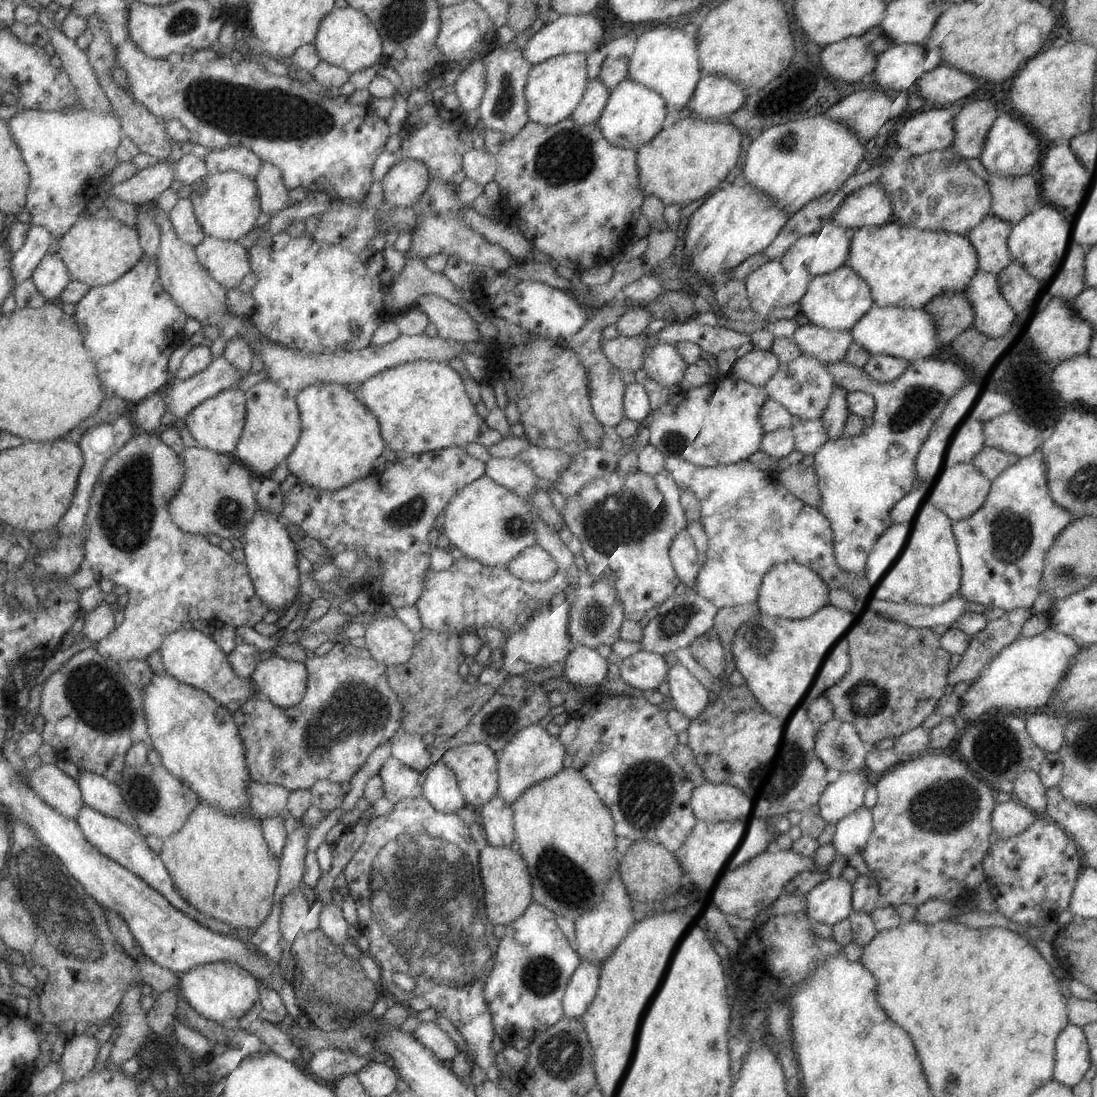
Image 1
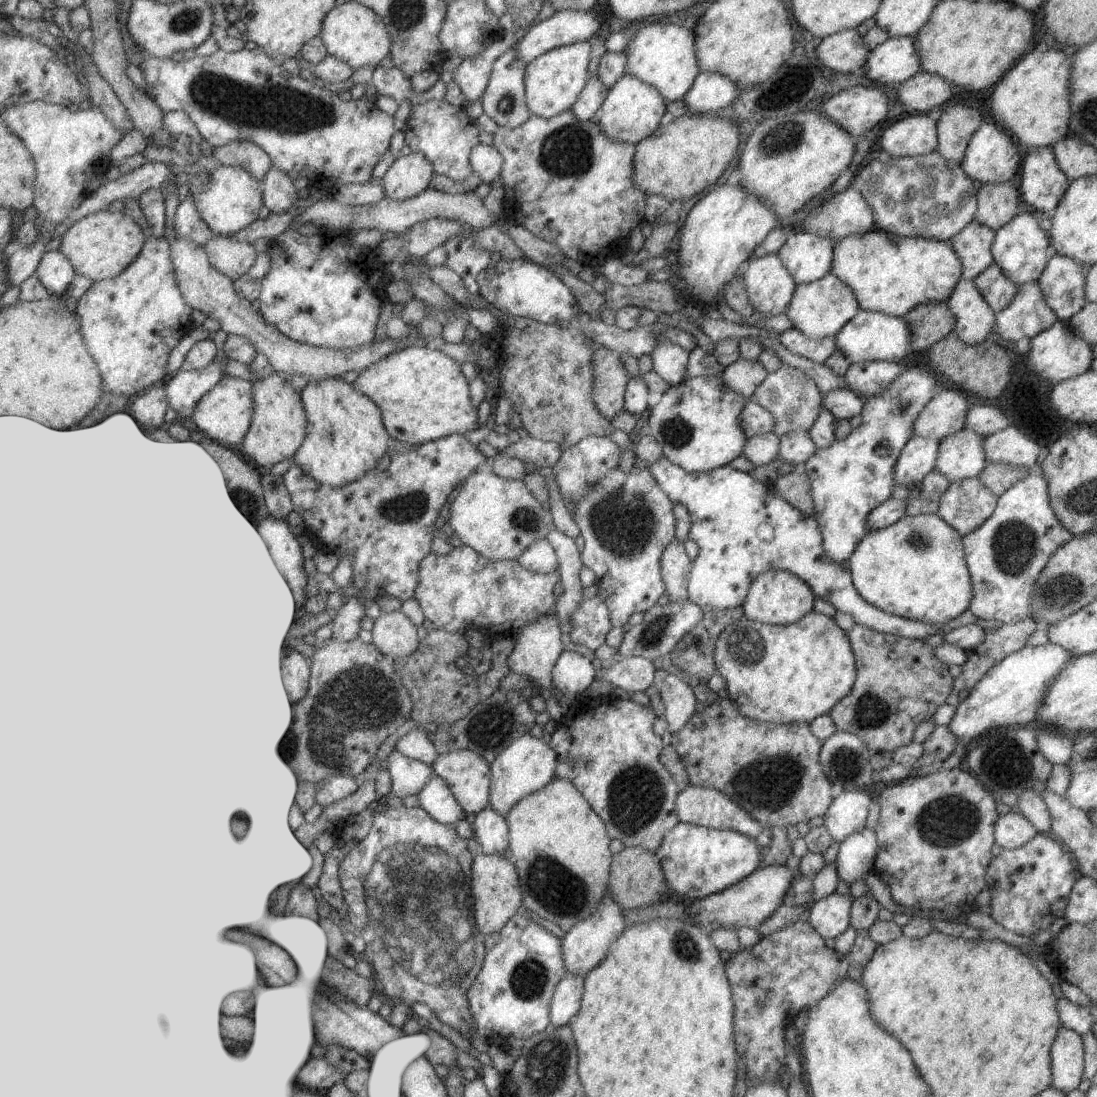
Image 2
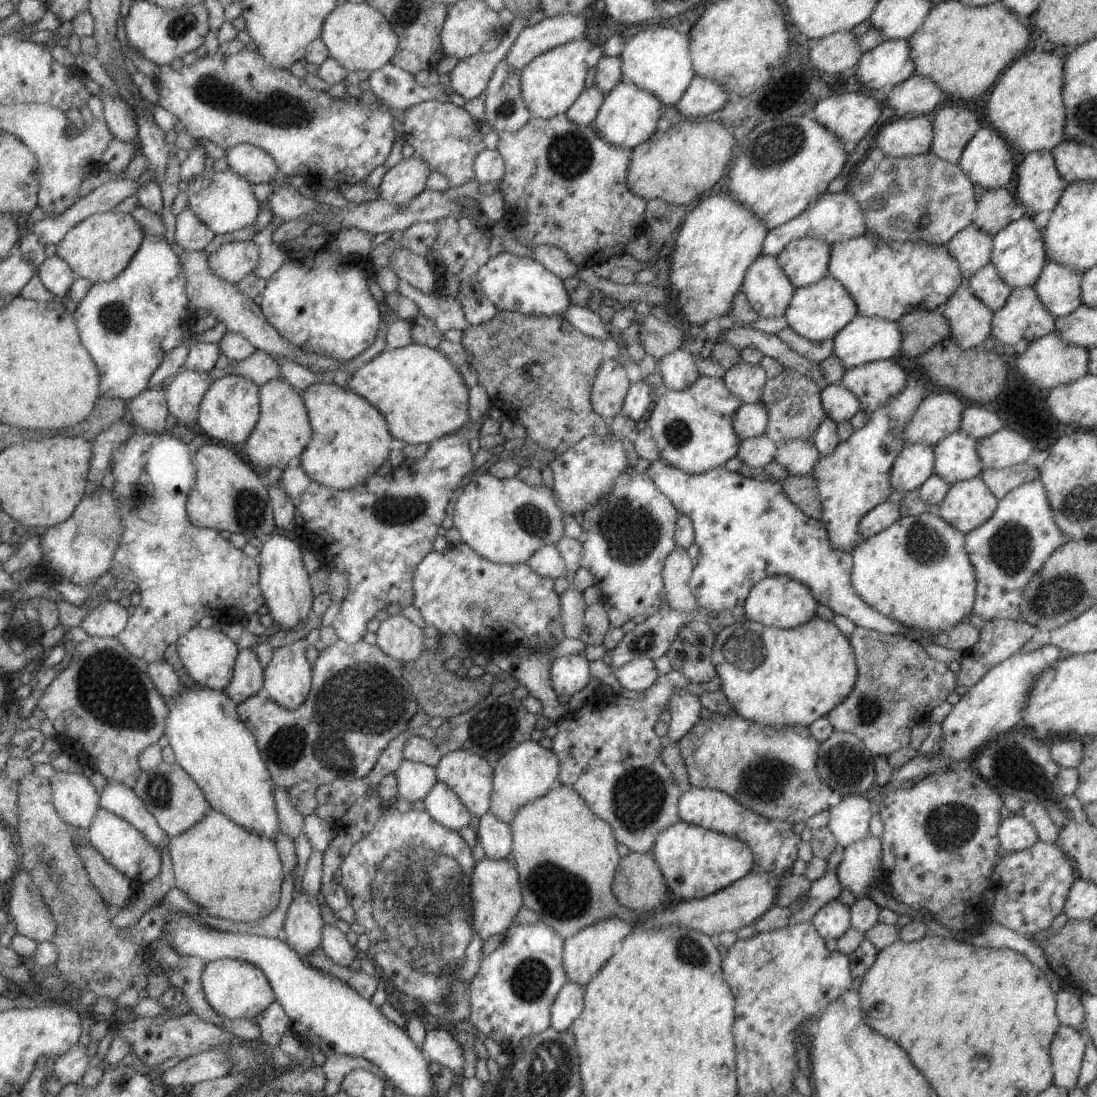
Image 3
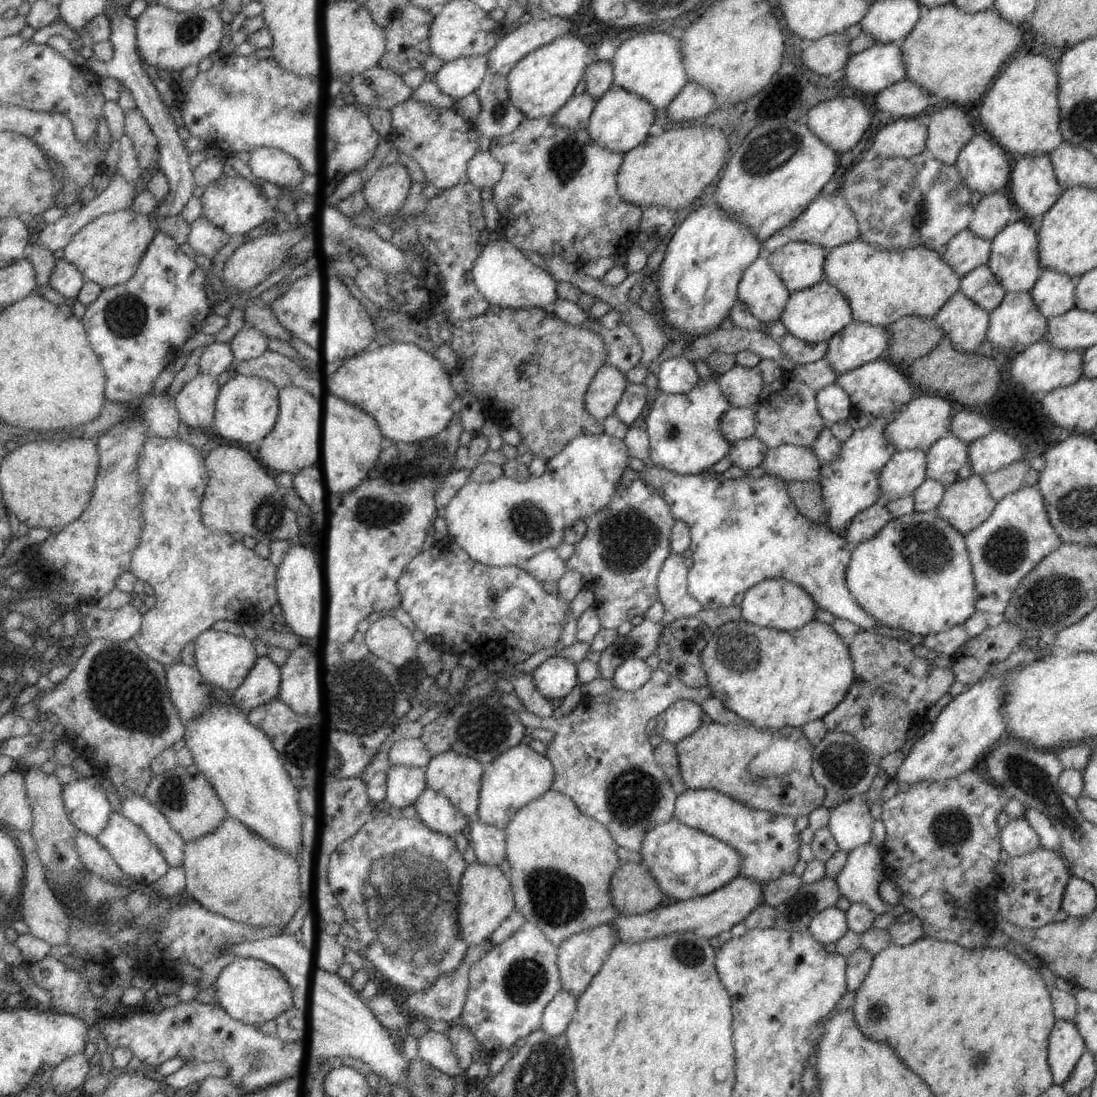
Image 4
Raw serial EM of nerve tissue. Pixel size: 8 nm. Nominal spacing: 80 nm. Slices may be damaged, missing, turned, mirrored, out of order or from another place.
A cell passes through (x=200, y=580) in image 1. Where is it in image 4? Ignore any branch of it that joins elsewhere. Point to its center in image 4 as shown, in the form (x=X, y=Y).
(x=200, y=576)

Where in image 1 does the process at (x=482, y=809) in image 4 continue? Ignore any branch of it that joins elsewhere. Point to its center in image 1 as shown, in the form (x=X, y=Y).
(x=533, y=756)

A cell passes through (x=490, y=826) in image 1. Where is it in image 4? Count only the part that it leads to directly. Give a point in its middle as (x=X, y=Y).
(x=488, y=842)

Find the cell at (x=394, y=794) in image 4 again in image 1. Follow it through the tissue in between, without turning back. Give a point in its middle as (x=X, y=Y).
(x=400, y=781)

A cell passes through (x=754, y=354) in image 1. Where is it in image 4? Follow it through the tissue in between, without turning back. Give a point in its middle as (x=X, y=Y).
(x=740, y=386)

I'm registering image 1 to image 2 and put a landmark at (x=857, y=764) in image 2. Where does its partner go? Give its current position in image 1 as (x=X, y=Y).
(x=854, y=752)

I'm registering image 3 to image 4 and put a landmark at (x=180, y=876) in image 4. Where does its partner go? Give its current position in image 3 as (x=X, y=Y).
(x=170, y=876)

